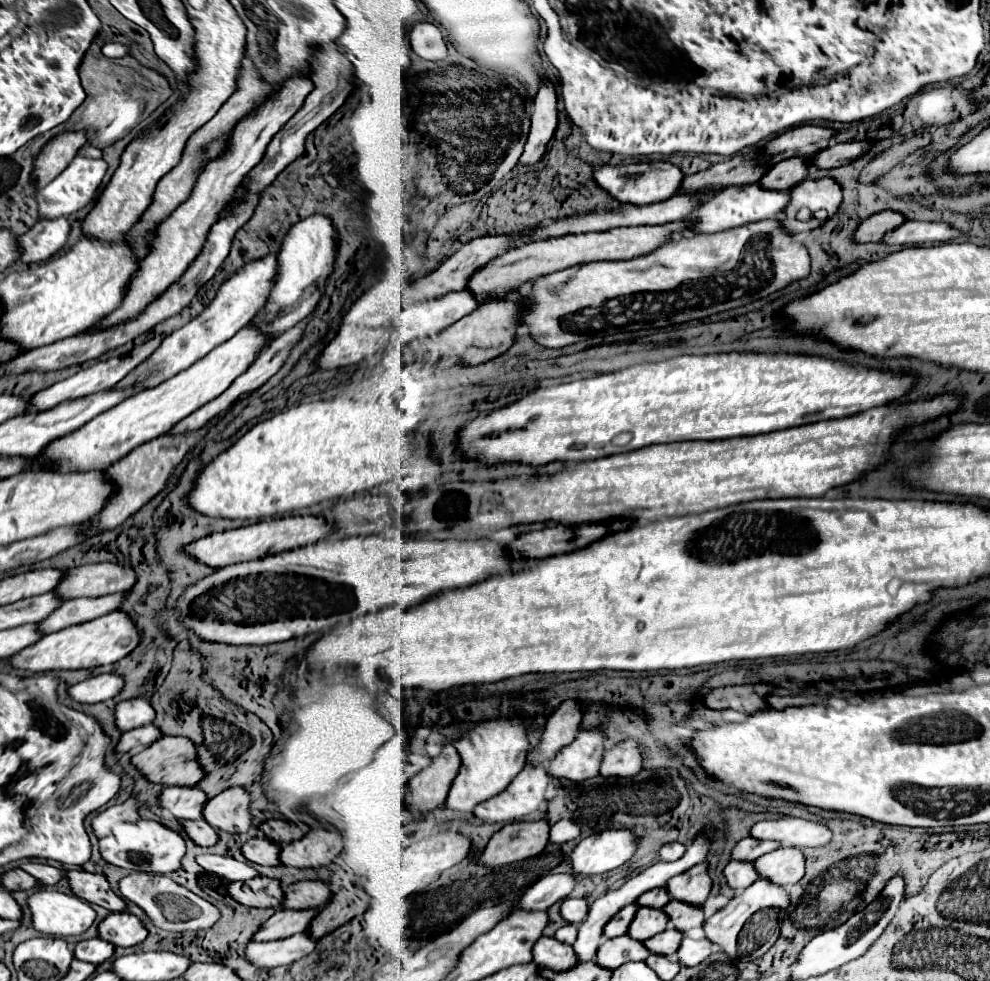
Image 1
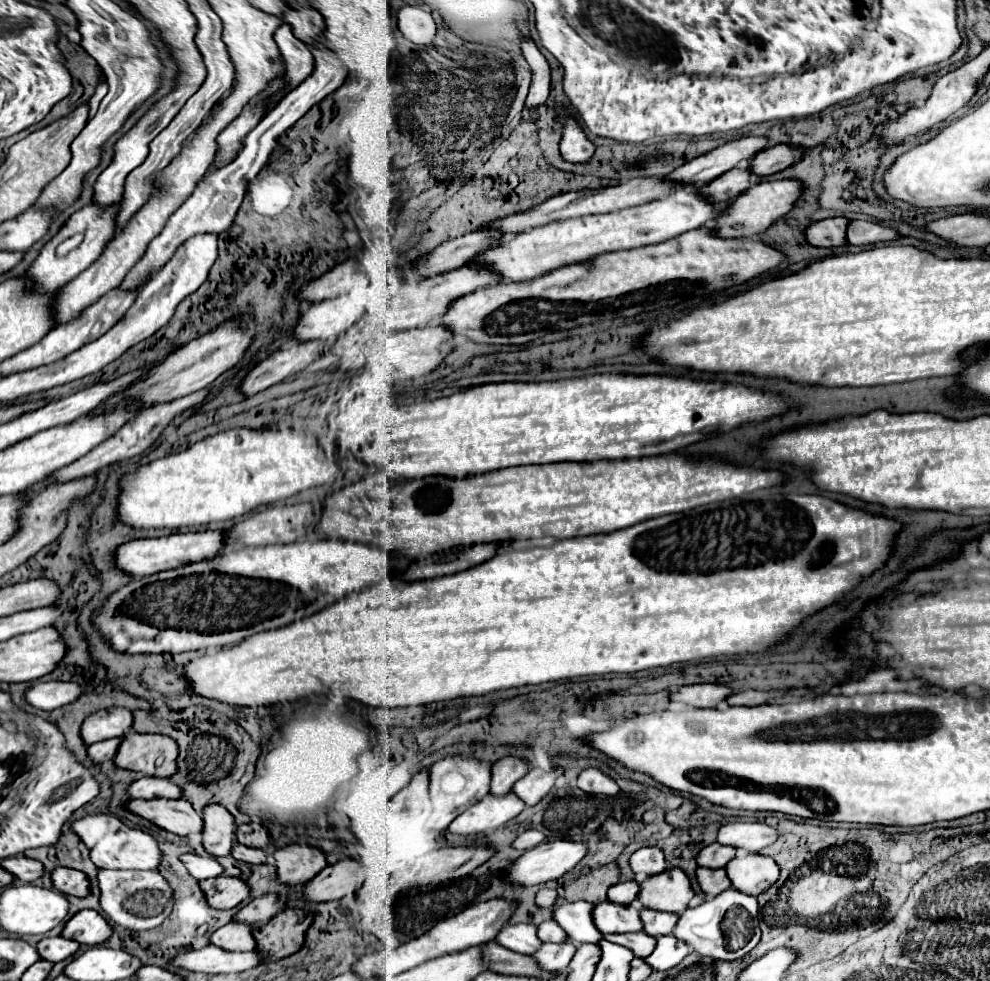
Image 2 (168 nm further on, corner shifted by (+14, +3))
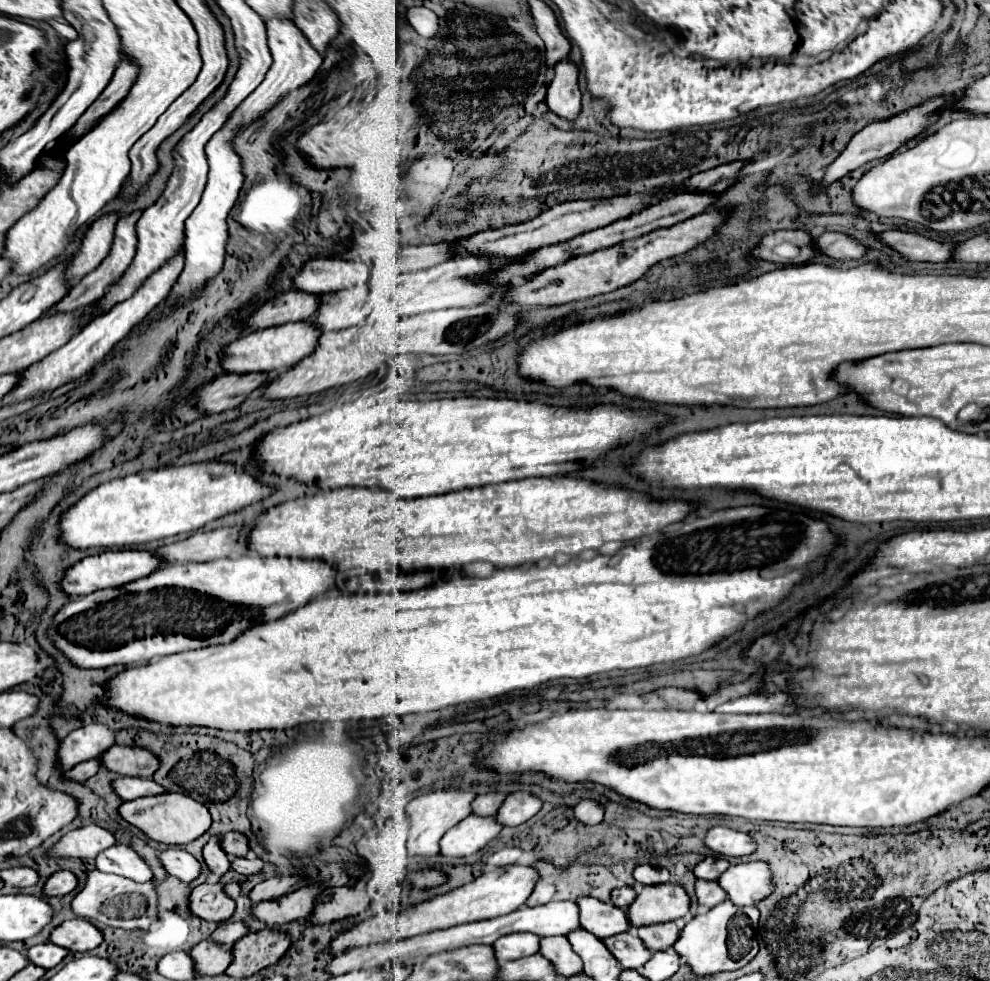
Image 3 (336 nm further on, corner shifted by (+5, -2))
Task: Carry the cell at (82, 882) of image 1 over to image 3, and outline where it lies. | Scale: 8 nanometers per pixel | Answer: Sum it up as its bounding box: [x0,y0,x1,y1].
[42,870,78,896]

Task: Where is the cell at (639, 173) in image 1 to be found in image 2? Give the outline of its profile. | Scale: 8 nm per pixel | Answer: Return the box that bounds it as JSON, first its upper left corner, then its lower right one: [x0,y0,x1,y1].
[561,113,595,163]

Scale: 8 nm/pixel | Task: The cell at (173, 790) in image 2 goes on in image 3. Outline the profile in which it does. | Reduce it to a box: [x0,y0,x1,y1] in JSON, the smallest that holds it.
[112,778,166,800]

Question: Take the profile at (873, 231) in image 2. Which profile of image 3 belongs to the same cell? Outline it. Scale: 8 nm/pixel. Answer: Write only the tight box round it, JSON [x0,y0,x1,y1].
[816,232,866,260]

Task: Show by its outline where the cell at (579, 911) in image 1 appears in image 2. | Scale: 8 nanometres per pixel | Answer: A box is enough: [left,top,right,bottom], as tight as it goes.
[537,889,557,911]

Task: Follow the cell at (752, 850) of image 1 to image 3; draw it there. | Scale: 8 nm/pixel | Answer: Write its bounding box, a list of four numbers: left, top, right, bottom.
[694,856,728,880]

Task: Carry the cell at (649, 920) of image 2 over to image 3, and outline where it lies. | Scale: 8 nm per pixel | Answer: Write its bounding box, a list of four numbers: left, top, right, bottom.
[636,922,680,952]

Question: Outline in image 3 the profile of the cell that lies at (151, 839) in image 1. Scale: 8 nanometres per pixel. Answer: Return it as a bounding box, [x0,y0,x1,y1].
[96,844,150,882]

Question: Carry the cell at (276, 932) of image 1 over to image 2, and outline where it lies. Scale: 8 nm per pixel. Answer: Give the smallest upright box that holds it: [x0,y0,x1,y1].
[211,923,257,951]

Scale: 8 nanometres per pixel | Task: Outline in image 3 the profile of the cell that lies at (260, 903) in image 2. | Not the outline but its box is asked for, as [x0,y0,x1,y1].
[210,922,248,946]

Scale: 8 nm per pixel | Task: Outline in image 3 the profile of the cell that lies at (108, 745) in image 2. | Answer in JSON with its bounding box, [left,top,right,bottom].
[64,758,100,782]

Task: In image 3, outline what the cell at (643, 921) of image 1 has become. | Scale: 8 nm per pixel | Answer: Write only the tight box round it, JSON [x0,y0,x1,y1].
[576,896,630,940]

